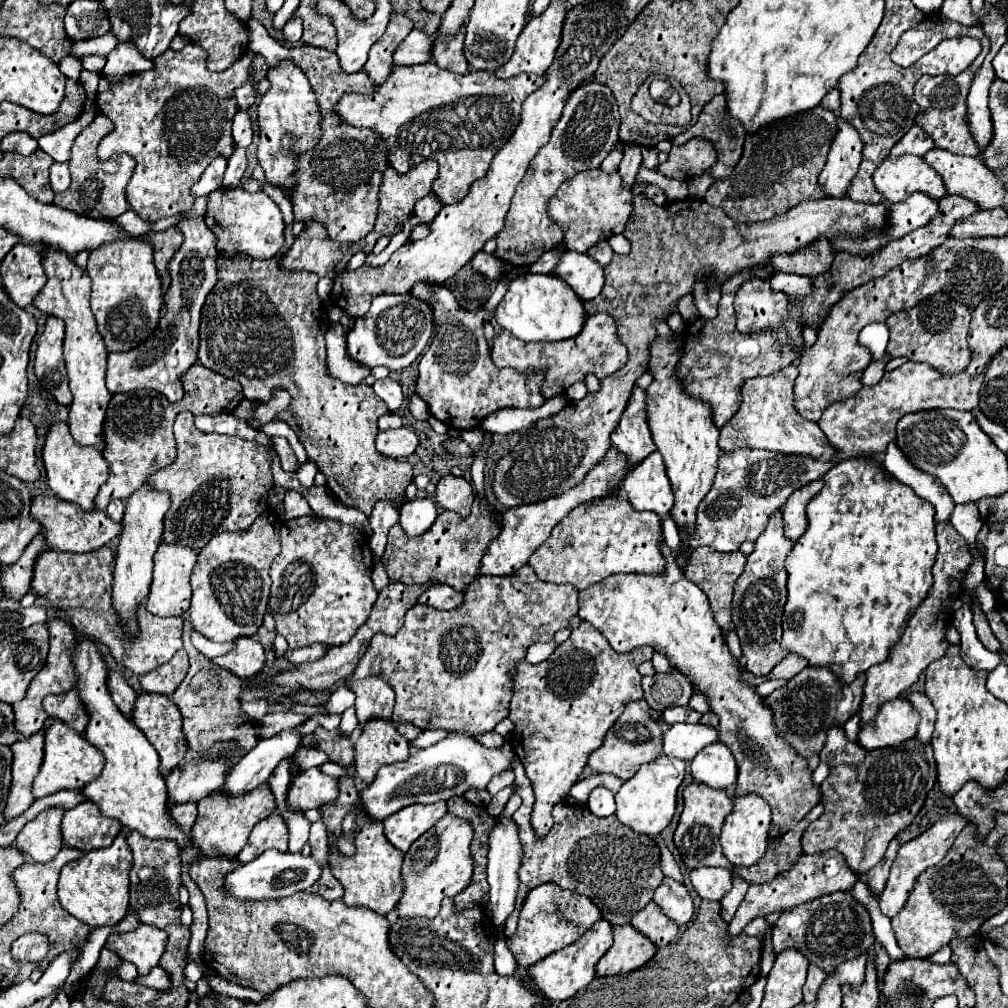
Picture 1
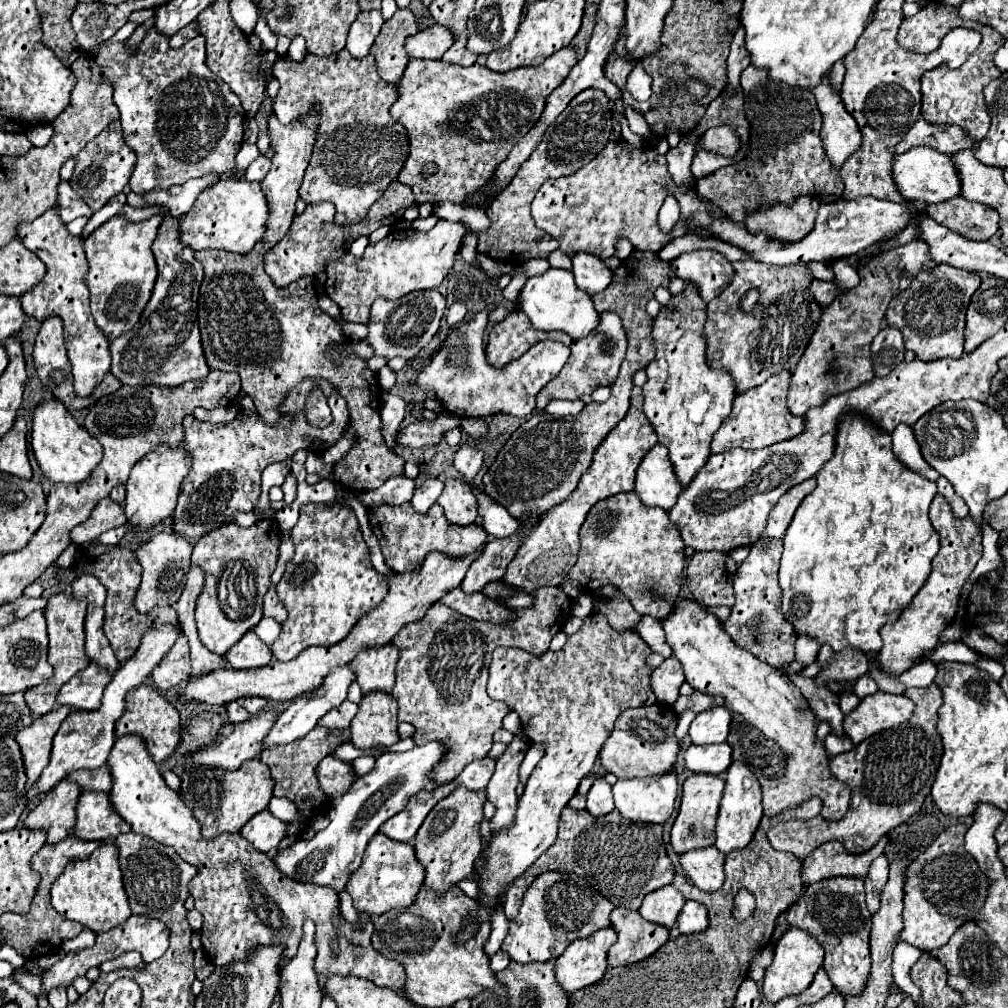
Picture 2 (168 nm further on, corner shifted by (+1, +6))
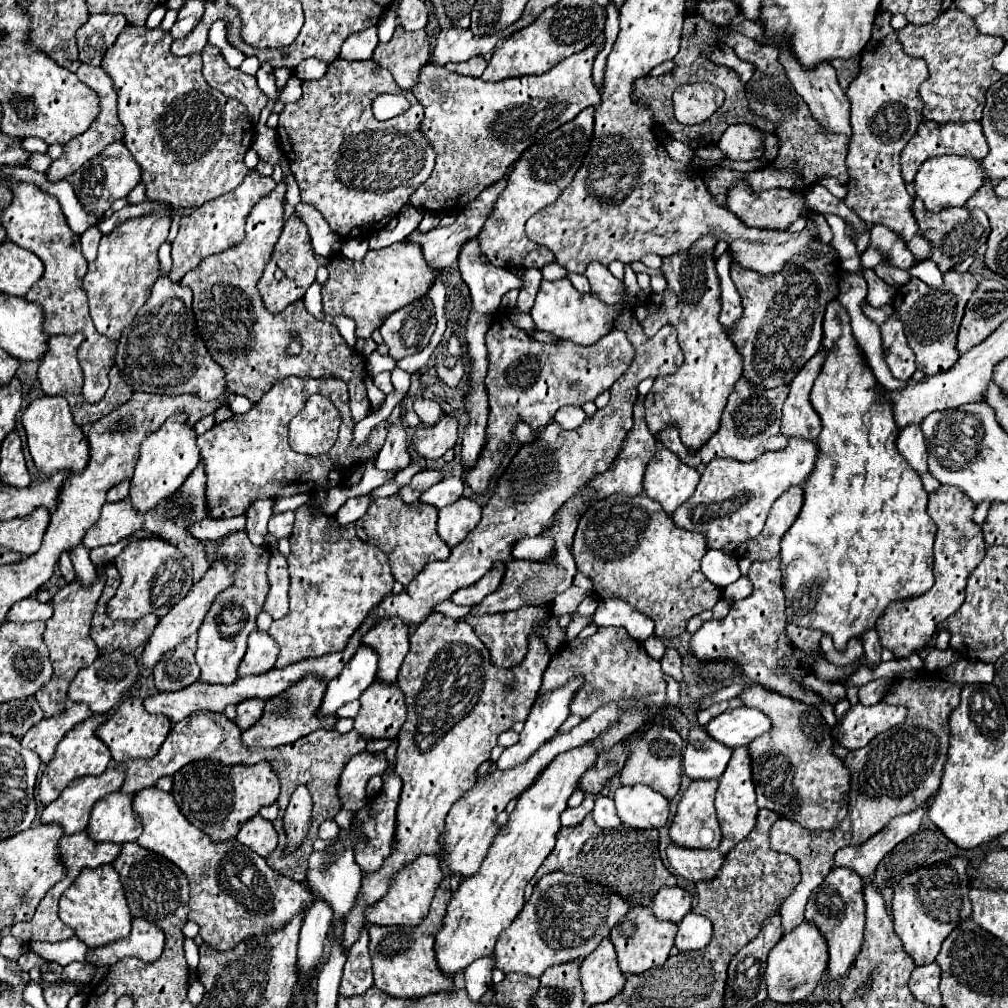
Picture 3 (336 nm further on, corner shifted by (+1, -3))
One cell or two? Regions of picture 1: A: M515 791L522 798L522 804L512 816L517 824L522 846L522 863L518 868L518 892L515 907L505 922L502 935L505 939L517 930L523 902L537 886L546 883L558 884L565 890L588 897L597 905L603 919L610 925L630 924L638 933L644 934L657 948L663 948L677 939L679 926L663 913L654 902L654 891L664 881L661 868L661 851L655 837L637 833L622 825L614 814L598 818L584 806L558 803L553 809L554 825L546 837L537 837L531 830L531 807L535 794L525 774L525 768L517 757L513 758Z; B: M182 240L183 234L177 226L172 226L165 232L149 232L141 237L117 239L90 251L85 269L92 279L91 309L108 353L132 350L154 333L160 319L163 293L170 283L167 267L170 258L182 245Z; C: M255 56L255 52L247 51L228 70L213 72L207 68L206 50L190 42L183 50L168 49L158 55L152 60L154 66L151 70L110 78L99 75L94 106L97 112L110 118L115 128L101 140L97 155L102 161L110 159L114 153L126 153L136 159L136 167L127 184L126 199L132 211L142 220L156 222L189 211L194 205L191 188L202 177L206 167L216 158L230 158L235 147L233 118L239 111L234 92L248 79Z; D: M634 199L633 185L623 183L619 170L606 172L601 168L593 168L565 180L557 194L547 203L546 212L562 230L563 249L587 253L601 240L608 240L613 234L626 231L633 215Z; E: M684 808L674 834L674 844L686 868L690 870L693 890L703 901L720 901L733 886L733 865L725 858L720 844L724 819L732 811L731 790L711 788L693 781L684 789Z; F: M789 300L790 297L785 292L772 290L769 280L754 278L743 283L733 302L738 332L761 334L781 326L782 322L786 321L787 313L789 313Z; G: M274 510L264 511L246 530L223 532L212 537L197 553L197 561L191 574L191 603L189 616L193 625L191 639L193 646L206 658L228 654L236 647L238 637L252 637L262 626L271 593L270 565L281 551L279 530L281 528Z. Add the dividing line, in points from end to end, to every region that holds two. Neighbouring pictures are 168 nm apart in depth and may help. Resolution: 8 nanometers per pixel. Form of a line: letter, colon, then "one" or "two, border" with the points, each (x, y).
A: two, border (653, 899), (640, 909), (629, 922)
B: two, border (141, 237), (152, 247), (152, 261), (160, 278), (161, 288), (164, 291)
C: one
D: one
E: two, border (690, 871), (702, 865), (722, 866), (730, 871)
F: one
G: two, border (193, 629), (204, 638), (215, 642), (227, 642), (231, 639), (236, 639)

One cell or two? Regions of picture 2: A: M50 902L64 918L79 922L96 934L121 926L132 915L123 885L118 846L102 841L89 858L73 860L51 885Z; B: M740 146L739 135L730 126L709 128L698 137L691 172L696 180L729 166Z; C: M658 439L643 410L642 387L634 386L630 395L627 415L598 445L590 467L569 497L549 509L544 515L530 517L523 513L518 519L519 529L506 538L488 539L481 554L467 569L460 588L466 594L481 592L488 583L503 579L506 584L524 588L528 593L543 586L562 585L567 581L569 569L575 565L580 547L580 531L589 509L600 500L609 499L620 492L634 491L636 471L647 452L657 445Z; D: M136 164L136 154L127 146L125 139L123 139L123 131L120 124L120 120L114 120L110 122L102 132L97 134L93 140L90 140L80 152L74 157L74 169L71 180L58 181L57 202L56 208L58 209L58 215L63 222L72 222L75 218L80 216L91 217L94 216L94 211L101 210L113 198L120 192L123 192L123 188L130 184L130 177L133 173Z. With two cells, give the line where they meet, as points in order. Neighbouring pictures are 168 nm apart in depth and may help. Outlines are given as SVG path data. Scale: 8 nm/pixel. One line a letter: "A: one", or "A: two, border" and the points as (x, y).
A: one
B: two, border (696, 153), (705, 150), (730, 158)
C: two, border (540, 516), (539, 521), (530, 534), (518, 547), (502, 578)
D: two, border (70, 181), (69, 184), (72, 189), (93, 211)

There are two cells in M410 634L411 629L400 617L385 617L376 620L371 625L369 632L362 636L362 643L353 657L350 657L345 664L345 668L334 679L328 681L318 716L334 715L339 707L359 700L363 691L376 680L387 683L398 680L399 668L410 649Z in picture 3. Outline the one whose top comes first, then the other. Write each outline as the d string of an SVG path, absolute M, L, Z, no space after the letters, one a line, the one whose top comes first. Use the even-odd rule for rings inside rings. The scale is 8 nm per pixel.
M385 617L376 620L369 632L362 636L362 643L369 645L378 654L378 681L390 683L398 680L398 672L410 649L411 629L400 617Z
M361 643L341 673L328 681L318 716L334 715L339 707L359 700L363 691L376 681L377 669L377 651Z

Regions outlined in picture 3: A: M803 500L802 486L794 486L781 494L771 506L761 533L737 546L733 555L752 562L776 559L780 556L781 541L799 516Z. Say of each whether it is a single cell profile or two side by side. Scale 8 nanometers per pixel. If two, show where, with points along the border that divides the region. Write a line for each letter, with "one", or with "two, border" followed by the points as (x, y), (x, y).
A: one

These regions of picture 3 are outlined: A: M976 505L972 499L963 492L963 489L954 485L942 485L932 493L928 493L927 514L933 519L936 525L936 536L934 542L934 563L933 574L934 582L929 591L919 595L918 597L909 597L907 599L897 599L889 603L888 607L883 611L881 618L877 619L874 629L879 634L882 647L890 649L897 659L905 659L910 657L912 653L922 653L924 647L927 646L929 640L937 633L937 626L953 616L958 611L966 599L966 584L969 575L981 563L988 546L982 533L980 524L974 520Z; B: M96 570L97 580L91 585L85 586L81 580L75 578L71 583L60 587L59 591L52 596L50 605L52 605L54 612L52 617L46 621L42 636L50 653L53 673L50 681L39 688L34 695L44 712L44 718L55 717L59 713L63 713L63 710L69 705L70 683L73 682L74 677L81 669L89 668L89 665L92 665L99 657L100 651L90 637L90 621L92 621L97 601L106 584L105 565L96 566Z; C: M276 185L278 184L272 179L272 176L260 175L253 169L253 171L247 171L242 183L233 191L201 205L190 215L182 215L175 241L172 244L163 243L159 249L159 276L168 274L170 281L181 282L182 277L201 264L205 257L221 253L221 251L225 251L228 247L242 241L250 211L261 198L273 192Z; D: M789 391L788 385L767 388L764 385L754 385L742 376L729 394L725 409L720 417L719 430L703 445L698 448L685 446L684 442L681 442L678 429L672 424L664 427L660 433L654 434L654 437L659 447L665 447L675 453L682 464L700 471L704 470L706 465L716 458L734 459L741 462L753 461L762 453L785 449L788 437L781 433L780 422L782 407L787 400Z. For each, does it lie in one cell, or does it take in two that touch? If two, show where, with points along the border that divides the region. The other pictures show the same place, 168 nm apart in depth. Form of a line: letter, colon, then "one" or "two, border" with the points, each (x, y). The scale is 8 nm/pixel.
A: one
B: one
C: two, border (171, 244), (171, 265), (168, 273)
D: one

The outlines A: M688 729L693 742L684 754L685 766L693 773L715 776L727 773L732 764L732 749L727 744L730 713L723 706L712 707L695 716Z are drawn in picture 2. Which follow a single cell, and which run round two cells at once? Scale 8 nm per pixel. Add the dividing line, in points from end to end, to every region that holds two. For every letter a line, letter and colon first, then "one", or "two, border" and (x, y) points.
A: two, border (725, 741), (703, 745), (693, 744)

